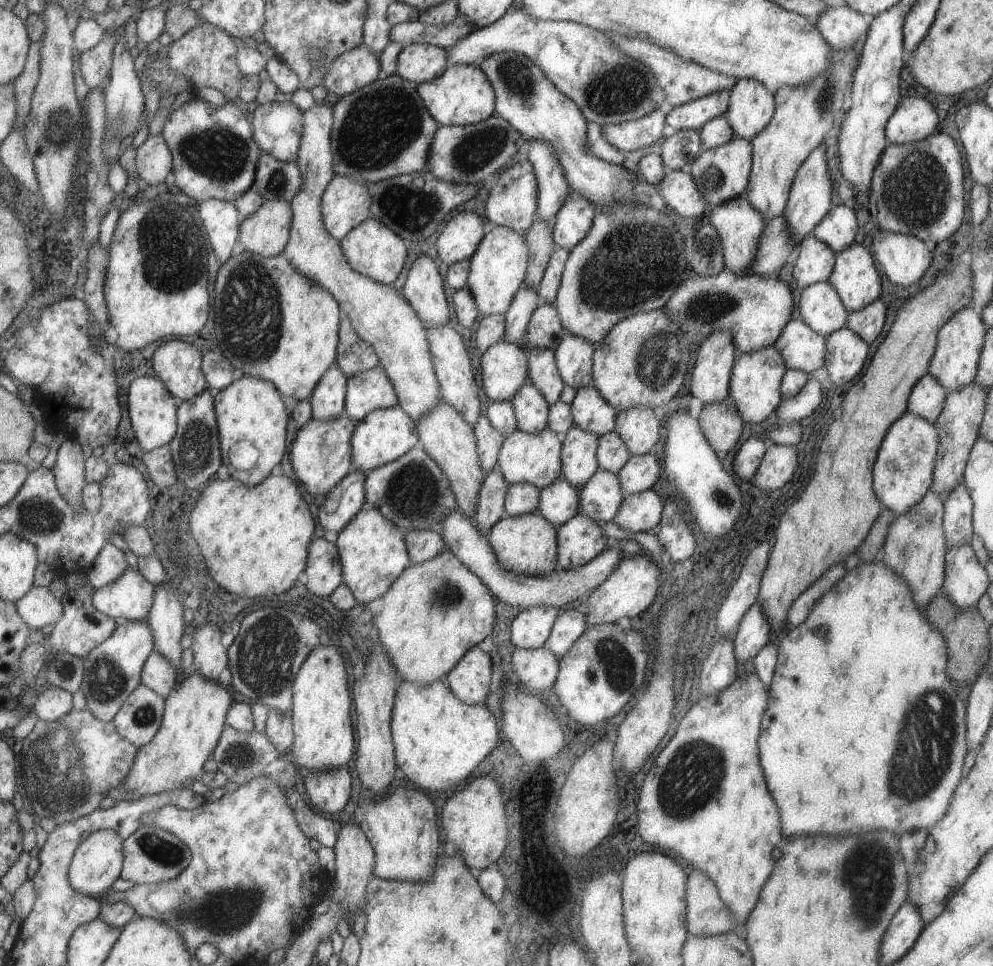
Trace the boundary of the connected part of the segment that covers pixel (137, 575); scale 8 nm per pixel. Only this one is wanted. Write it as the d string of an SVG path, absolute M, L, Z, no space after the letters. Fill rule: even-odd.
M134 567L127 568L115 580L94 589L92 605L115 620L145 621L154 586Z

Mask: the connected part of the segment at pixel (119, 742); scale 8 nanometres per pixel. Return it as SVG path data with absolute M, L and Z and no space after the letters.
M86 706L83 710L71 708L67 714L54 721L37 719L32 730L22 738L19 754L21 762L27 762L25 766L29 766L27 774L30 784L24 784L24 790L30 800L29 804L32 804L33 817L48 817L62 824L92 814L99 802L107 796L107 790L122 784L138 750L134 744L117 734L111 722L96 719Z

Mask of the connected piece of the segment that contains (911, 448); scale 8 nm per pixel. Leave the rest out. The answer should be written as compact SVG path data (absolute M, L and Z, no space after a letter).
M905 411L884 434L872 468L872 489L881 506L901 514L910 508L932 486L932 472L938 447L938 434L933 423Z

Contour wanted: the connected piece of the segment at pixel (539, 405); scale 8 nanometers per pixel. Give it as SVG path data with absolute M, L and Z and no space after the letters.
M525 383L509 402L515 413L517 429L531 434L547 427L549 404L533 383Z

